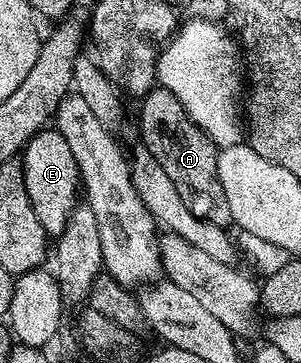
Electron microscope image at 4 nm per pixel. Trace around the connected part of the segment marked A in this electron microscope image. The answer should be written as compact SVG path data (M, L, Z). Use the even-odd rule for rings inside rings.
M155 88L141 99L142 111L138 114L138 126L142 129L142 142L145 153L168 172L168 180L180 192L188 212L192 212L203 223L211 226L231 225L228 200L216 172L219 147L198 126L198 123L187 114L185 108L172 96L172 92Z

